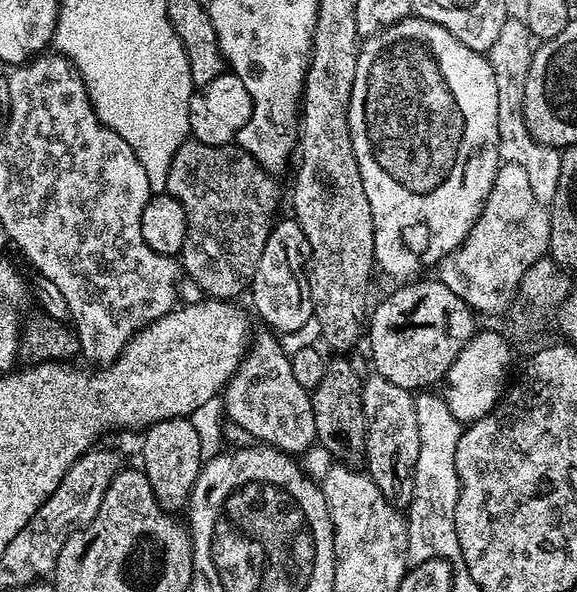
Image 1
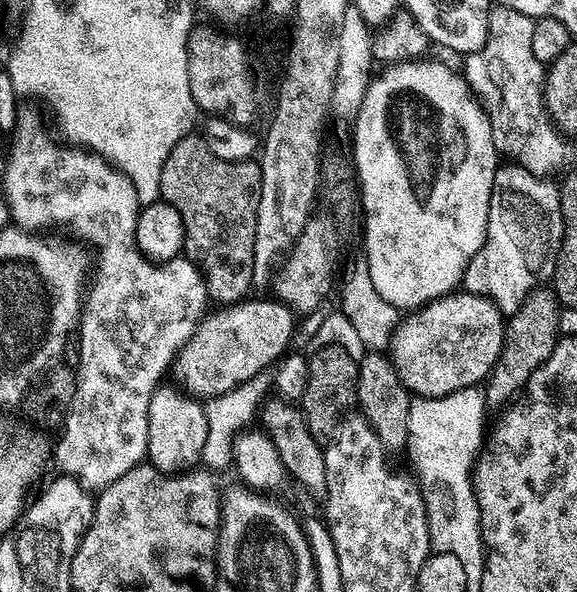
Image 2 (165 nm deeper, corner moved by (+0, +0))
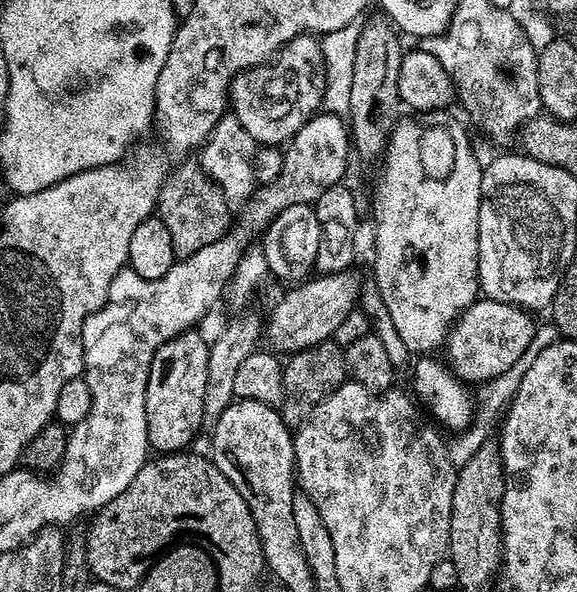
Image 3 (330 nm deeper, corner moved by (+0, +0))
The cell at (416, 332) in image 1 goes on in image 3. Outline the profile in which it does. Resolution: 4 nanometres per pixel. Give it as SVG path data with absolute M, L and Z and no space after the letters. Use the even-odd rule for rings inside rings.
M477 298L466 309L460 319L448 333L446 349L448 348L447 363L458 373L460 380L481 380L487 382L498 378L514 366L523 353L526 352L530 340L535 334L537 321L532 321L531 311L519 308L516 304L507 304L487 298Z

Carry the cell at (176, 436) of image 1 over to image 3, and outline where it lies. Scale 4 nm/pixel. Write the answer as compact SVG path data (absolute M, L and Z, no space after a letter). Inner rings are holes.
M189 330L181 336L170 338L158 346L152 359L146 386L146 426L148 442L153 449L164 454L176 454L196 436L204 424L204 399L208 373L209 341L199 336L199 331Z

